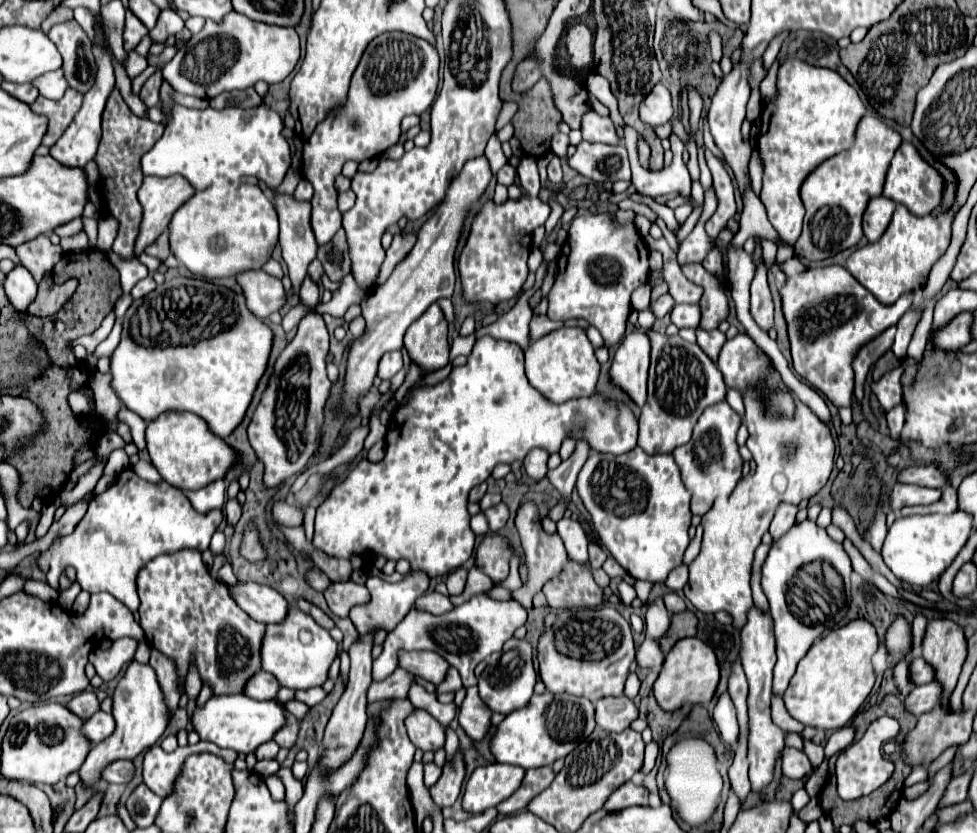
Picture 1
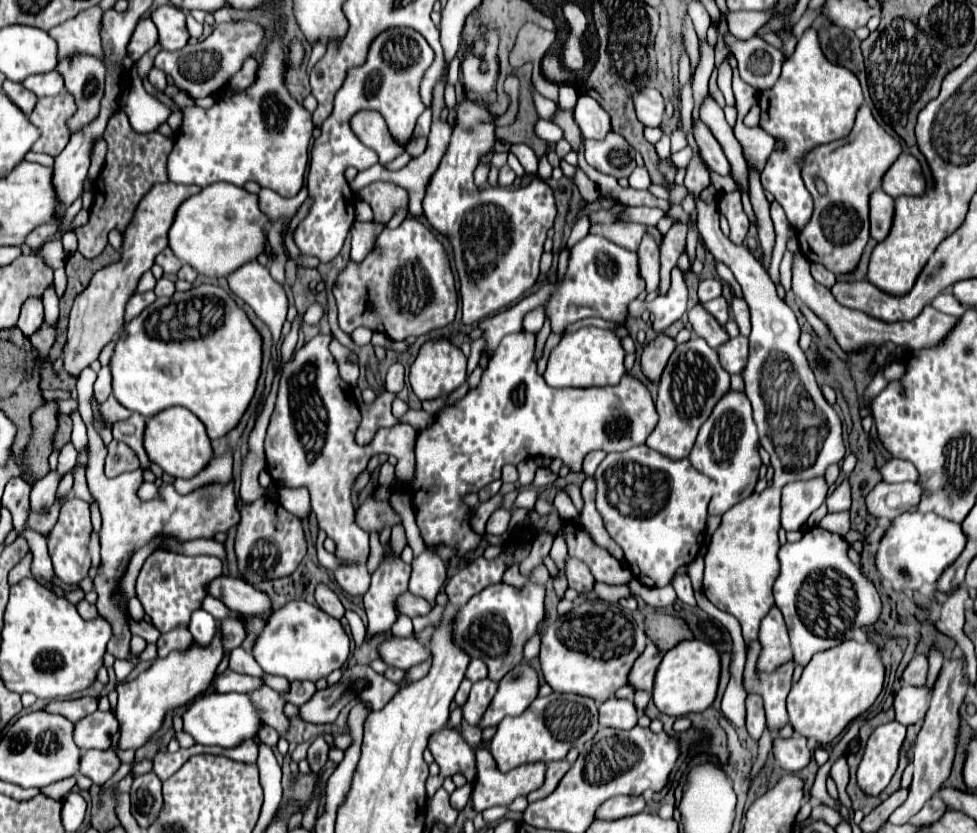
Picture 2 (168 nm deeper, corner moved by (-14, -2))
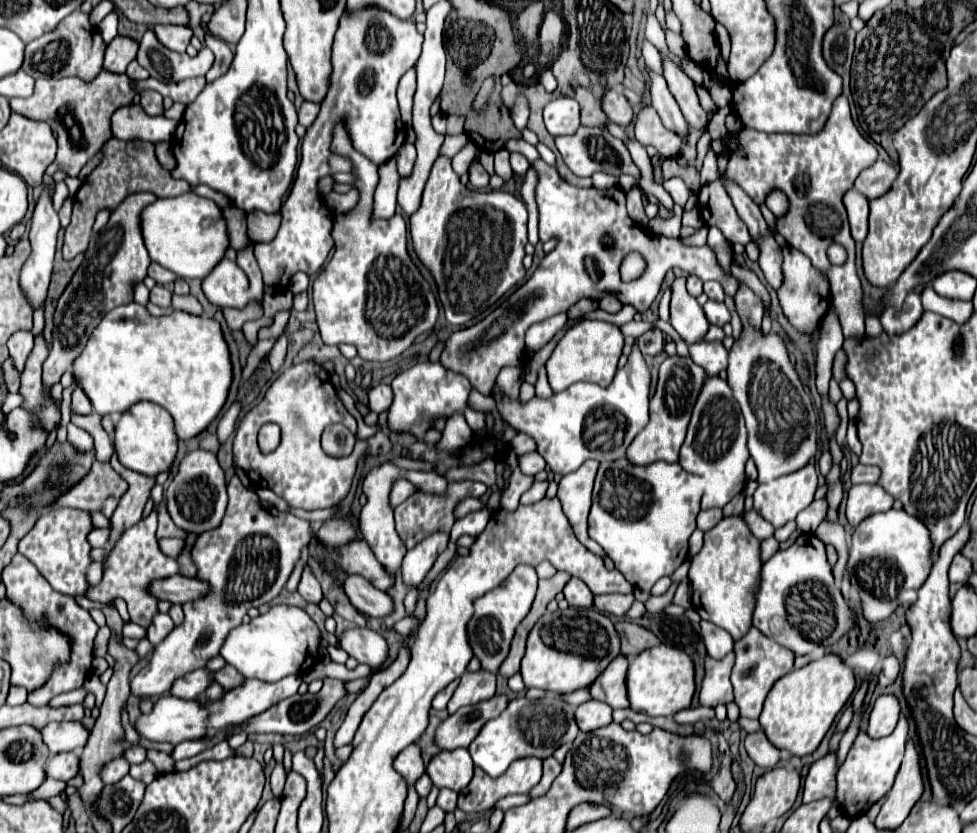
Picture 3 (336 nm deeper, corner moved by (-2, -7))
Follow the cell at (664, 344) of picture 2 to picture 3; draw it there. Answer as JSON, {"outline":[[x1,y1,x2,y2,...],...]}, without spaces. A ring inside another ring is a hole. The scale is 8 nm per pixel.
{"outline":[[652,329,644,335,640,335,640,351,644,355,650,355,650,357,656,357,664,351,664,335,660,329]]}

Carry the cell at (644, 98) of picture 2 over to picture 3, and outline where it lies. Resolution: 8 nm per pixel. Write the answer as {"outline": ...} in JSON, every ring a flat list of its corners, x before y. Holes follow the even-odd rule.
{"outline":[[622,85,606,91,606,95,602,99,602,109,610,117,610,121,614,121,614,123,618,123,622,127,626,127,628,123,632,123,632,119,634,119,632,105,624,97,624,87]]}

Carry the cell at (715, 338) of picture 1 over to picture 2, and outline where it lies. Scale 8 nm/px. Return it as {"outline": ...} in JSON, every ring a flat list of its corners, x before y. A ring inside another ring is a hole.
{"outline":[[698,302,692,310,688,310,688,322,692,324,692,330,706,340,706,344,710,348,718,348,720,344,724,344,728,340,726,330,718,324,718,320,714,320,714,316,710,316,704,306]]}

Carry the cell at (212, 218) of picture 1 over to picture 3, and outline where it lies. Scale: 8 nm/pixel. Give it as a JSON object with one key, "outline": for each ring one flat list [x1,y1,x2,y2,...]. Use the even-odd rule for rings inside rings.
{"outline":[[196,193,154,201,142,211,142,235,150,259,182,279,204,279,210,269,214,269,214,265,224,259,230,247,228,225,222,209,212,199,200,197]]}

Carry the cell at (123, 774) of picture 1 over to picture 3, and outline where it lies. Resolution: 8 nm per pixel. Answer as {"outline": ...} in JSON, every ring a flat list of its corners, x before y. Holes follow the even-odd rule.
{"outline":[[58,753,48,761,46,767,48,777,60,779,60,781,70,781,80,773,80,757,76,753]]}

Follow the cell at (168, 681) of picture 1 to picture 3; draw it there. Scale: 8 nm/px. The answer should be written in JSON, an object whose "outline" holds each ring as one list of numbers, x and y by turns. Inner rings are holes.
{"outline":[[158,613,158,615,154,617,154,621,152,621,146,637,148,637,148,641,152,643,152,647,156,647,156,645,160,645,160,643,164,641,164,637,166,637,172,629,174,629,174,623,172,623,170,615]]}

